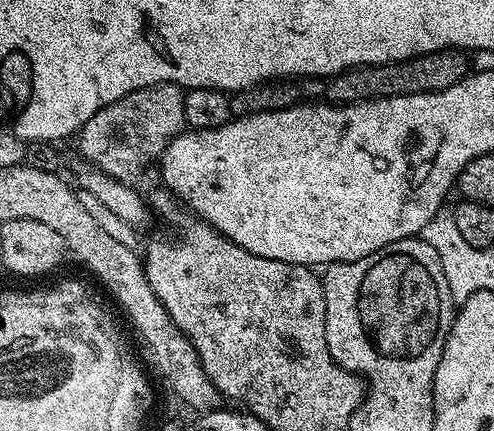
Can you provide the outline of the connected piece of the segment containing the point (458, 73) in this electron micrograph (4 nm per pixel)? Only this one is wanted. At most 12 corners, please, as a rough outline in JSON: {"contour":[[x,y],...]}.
{"contour":[[447,49],[333,76],[335,105],[443,91],[466,78]]}

